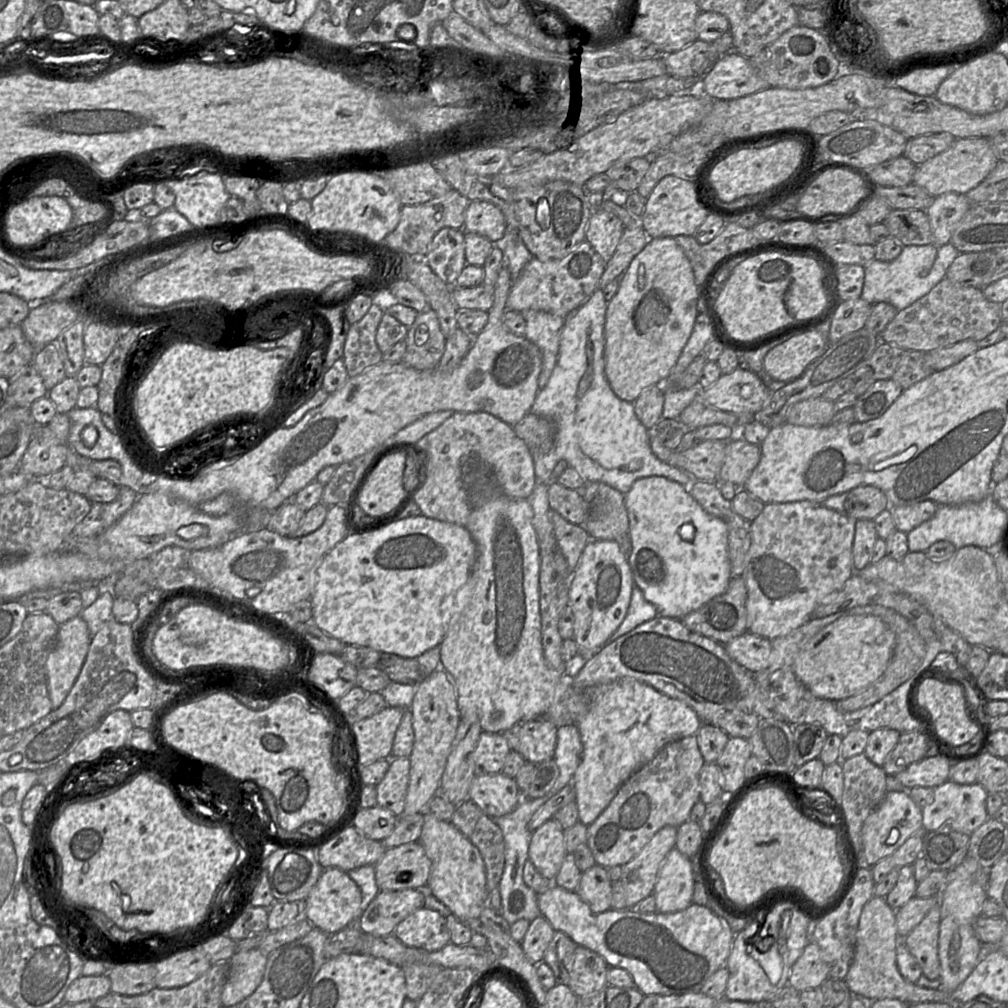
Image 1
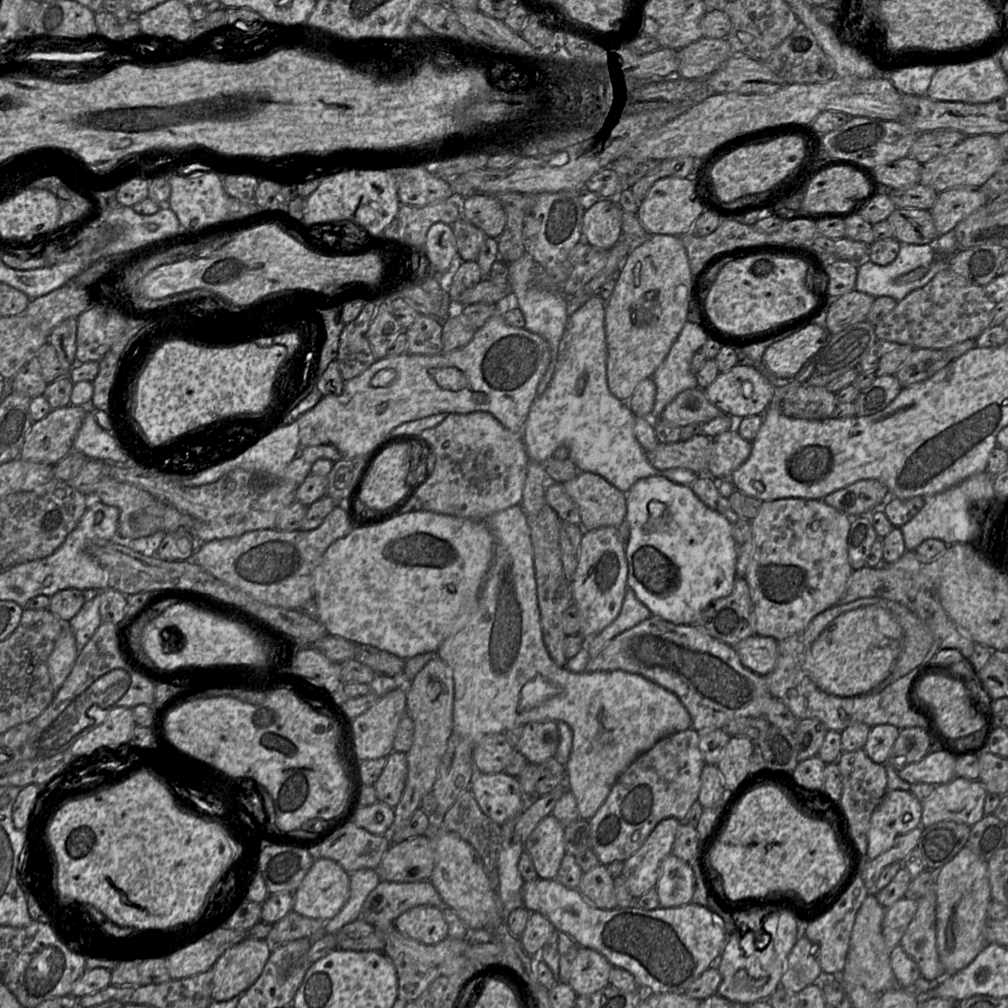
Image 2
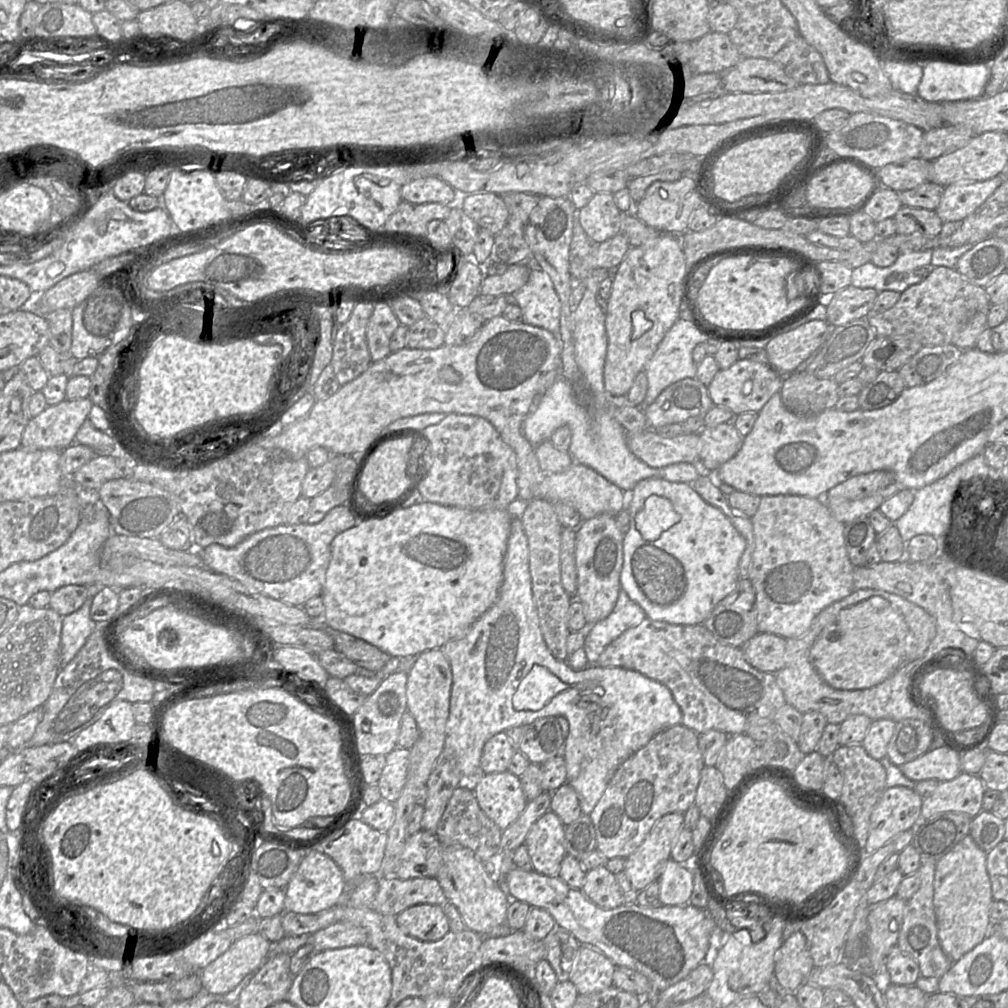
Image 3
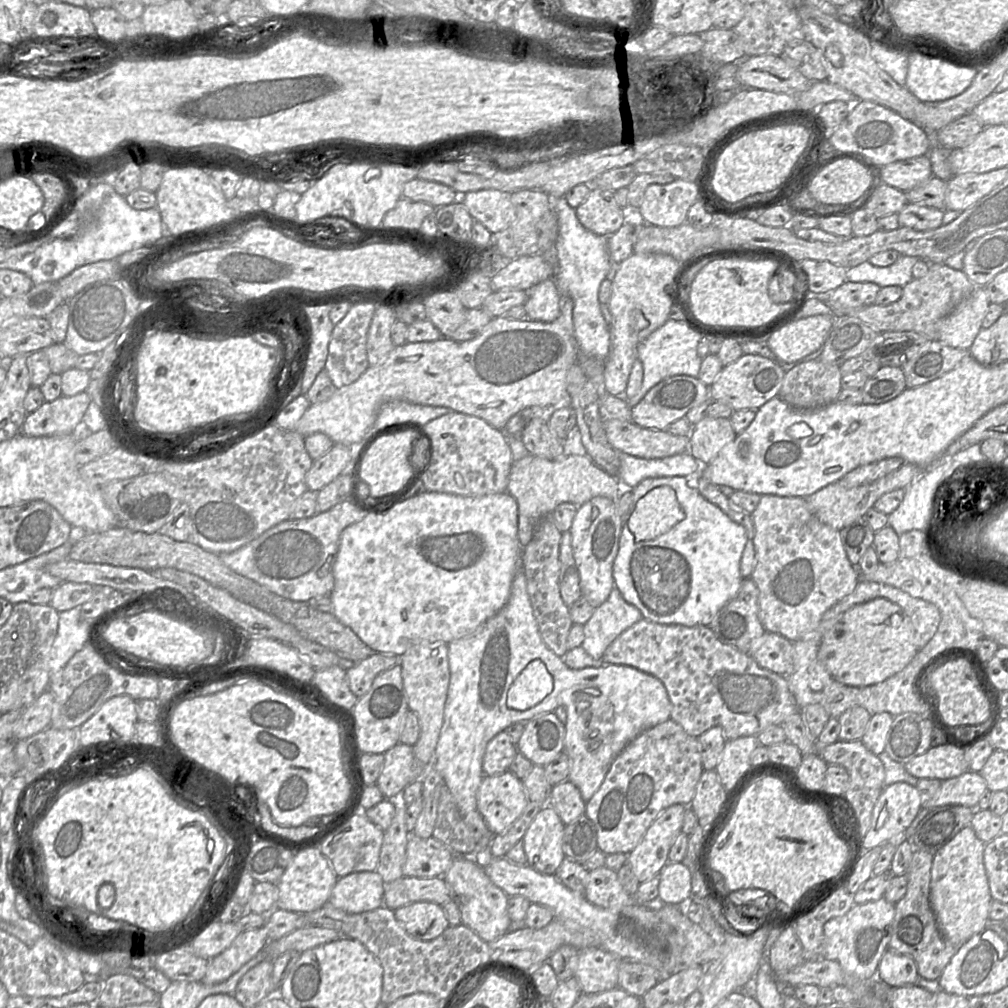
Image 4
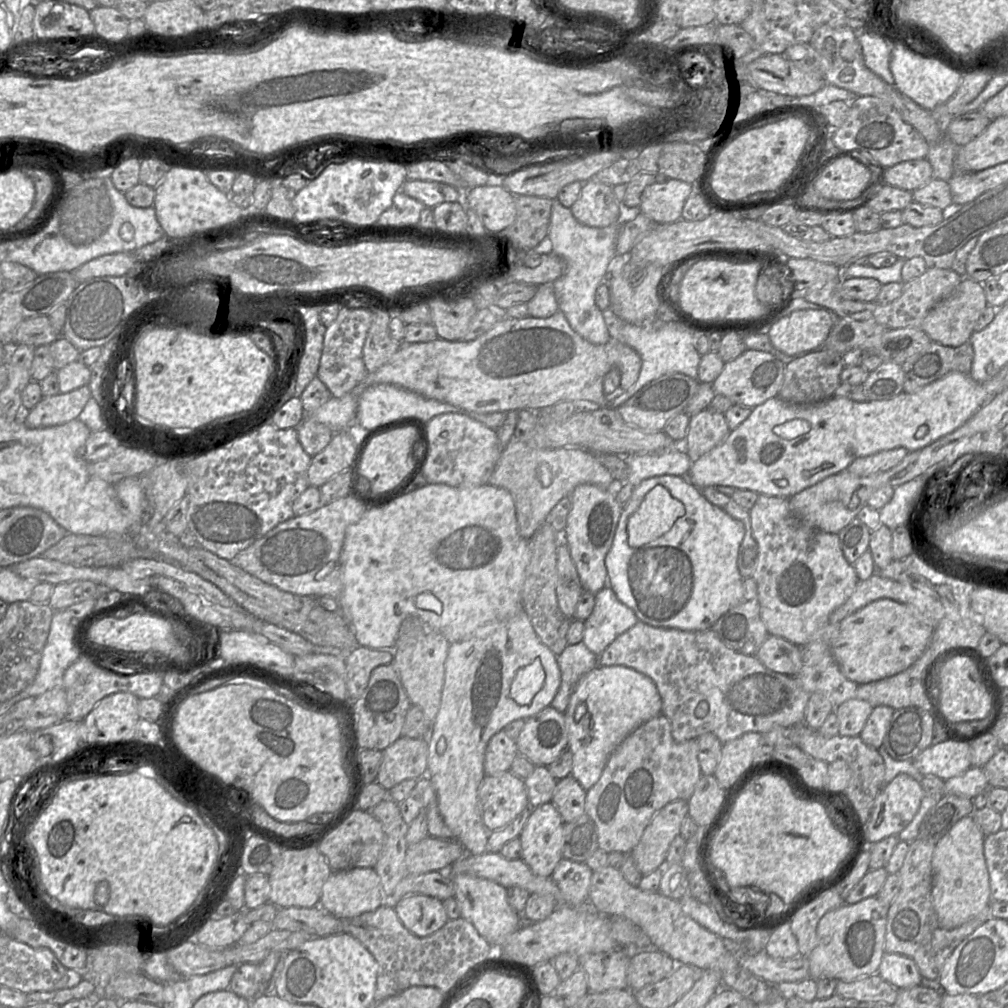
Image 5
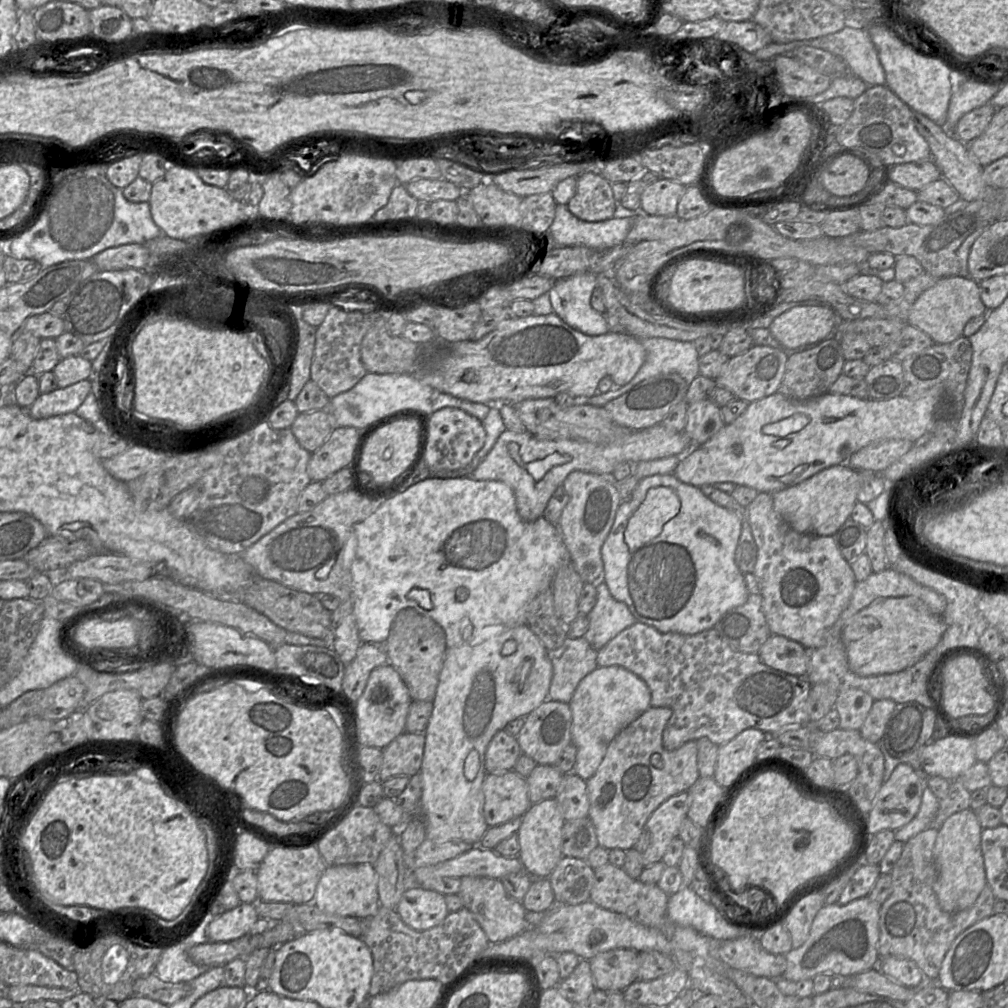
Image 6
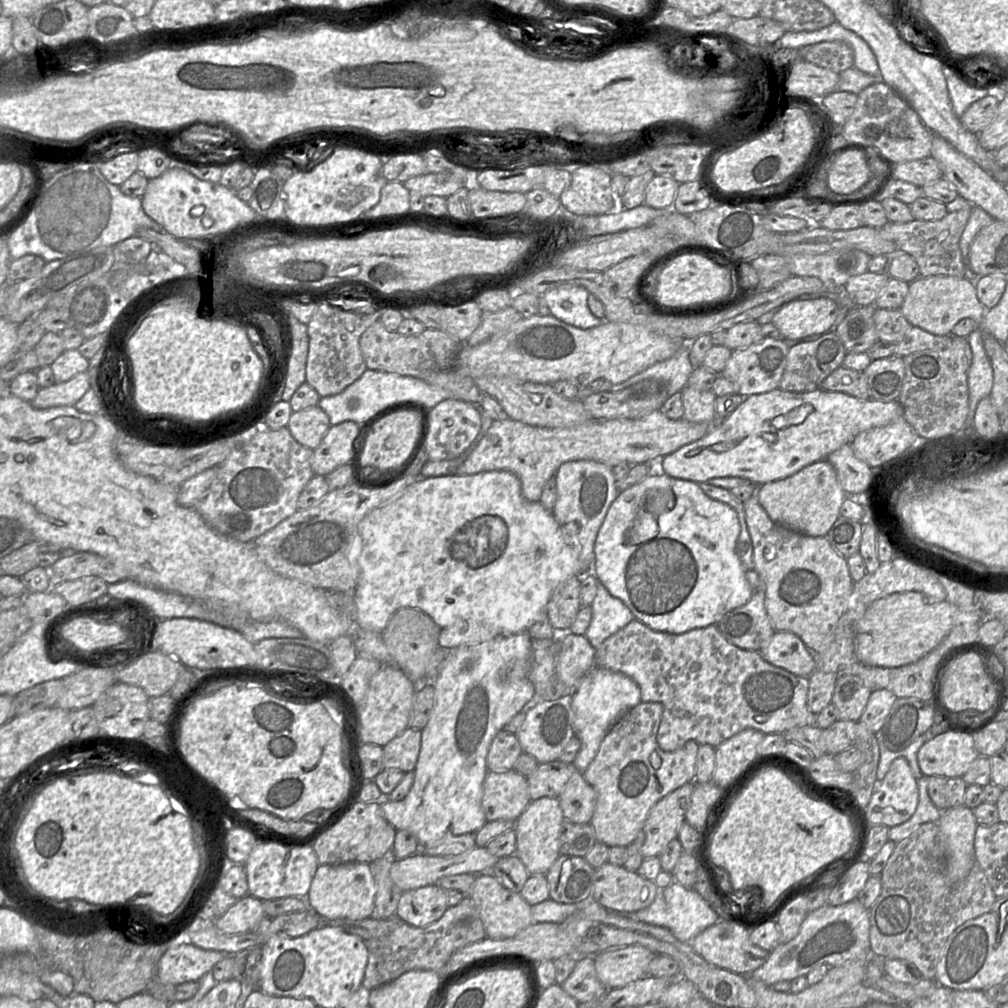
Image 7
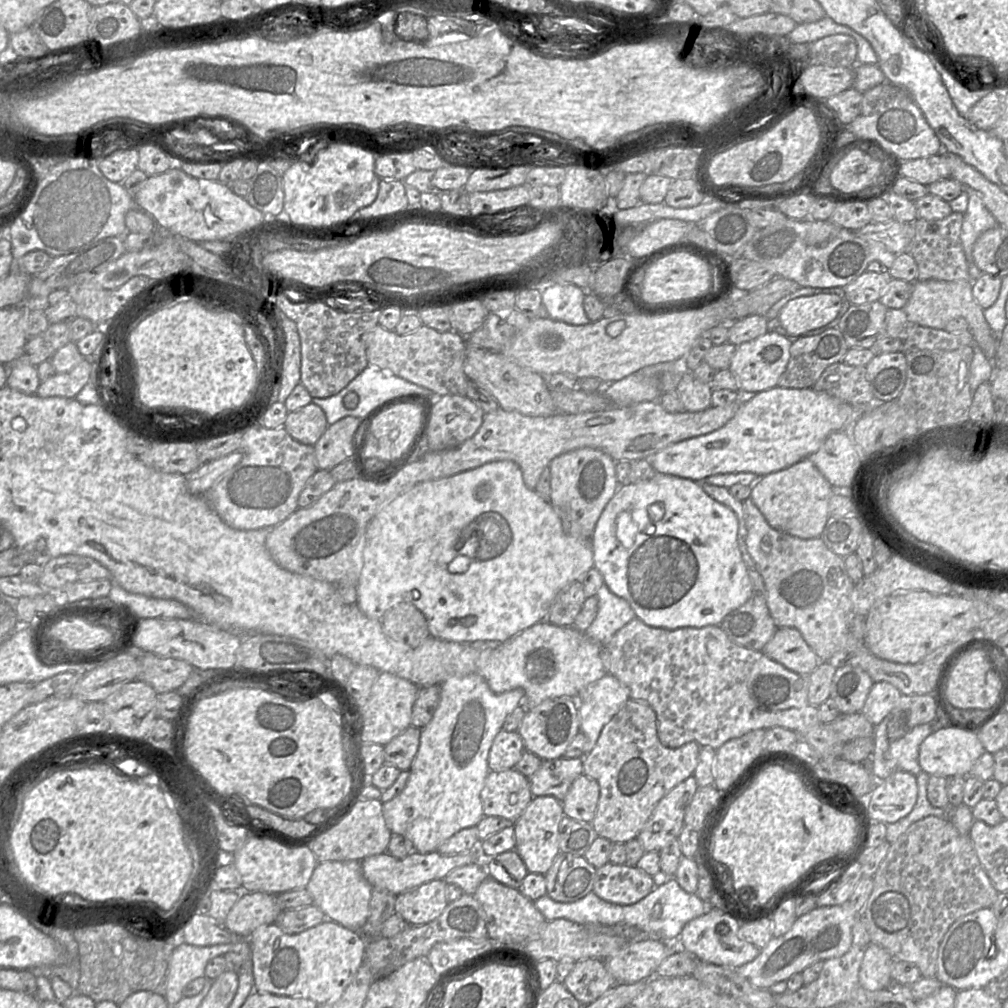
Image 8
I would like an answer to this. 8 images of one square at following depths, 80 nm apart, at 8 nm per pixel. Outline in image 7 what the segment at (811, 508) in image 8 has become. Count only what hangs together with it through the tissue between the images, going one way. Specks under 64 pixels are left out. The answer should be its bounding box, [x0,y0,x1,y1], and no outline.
[756,459,847,536]

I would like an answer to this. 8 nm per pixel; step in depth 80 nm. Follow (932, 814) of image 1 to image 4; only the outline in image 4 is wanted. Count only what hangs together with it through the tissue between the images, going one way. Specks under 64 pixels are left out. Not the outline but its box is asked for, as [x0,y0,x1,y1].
[924,770,986,810]

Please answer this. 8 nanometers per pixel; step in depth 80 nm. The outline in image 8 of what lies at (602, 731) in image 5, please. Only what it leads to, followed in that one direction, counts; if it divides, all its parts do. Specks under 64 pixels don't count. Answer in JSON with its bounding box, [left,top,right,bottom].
[576,674,630,755]

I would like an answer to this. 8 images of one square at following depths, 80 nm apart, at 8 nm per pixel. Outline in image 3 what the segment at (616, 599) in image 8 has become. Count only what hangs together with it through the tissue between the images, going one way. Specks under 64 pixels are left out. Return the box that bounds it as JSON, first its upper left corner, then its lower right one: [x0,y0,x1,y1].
[583,589,646,665]

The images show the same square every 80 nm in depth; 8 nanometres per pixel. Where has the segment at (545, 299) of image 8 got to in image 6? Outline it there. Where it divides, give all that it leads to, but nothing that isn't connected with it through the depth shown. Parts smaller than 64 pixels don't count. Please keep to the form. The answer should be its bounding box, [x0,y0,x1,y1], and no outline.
[547,273,609,336]

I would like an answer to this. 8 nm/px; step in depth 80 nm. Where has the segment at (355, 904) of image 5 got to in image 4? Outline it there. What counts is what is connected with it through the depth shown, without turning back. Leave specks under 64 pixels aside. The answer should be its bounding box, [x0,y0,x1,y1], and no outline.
[329,872,384,914]

